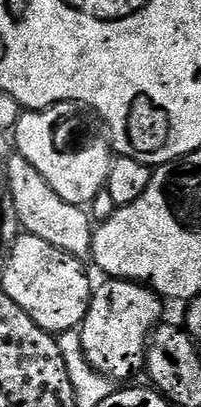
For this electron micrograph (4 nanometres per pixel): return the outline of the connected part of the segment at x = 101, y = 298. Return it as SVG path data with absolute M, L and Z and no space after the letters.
M106 278L104 282L102 287L100 284L94 290L87 317L79 328L83 353L91 366L101 375L114 381L129 381L137 370L140 372L144 368L149 336L162 322L163 300L156 291L143 283L111 278Z

